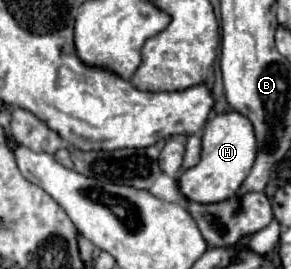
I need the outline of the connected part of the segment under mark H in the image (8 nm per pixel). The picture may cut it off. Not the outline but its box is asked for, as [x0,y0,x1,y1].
[178,112,256,204]

